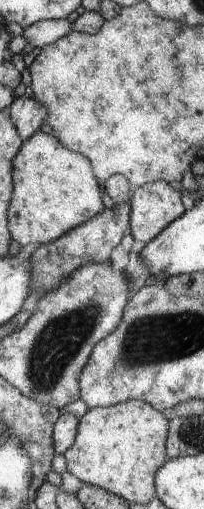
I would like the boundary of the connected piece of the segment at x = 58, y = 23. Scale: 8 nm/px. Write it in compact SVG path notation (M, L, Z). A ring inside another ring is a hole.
M47 19L37 21L23 30L23 37L29 45L44 48L55 43L58 39L69 35L73 31L73 25L67 19Z

